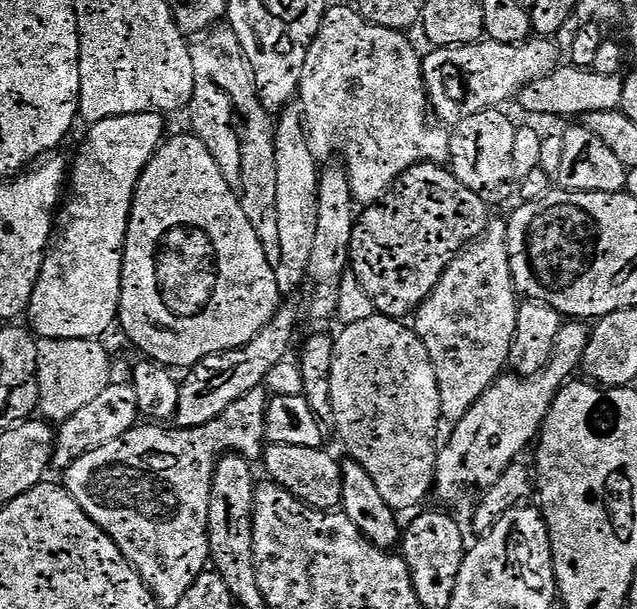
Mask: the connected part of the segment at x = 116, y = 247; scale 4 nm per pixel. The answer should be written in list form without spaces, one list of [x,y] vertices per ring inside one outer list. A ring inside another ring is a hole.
[[[155,110],[121,114],[105,118],[86,129],[87,137],[75,156],[75,165],[69,168],[69,187],[53,224],[53,239],[47,245],[35,289],[25,309],[26,323],[36,337],[45,340],[93,340],[102,337],[102,332],[116,323],[127,219],[131,216],[131,202],[139,178],[165,139],[162,119],[164,117]]]

